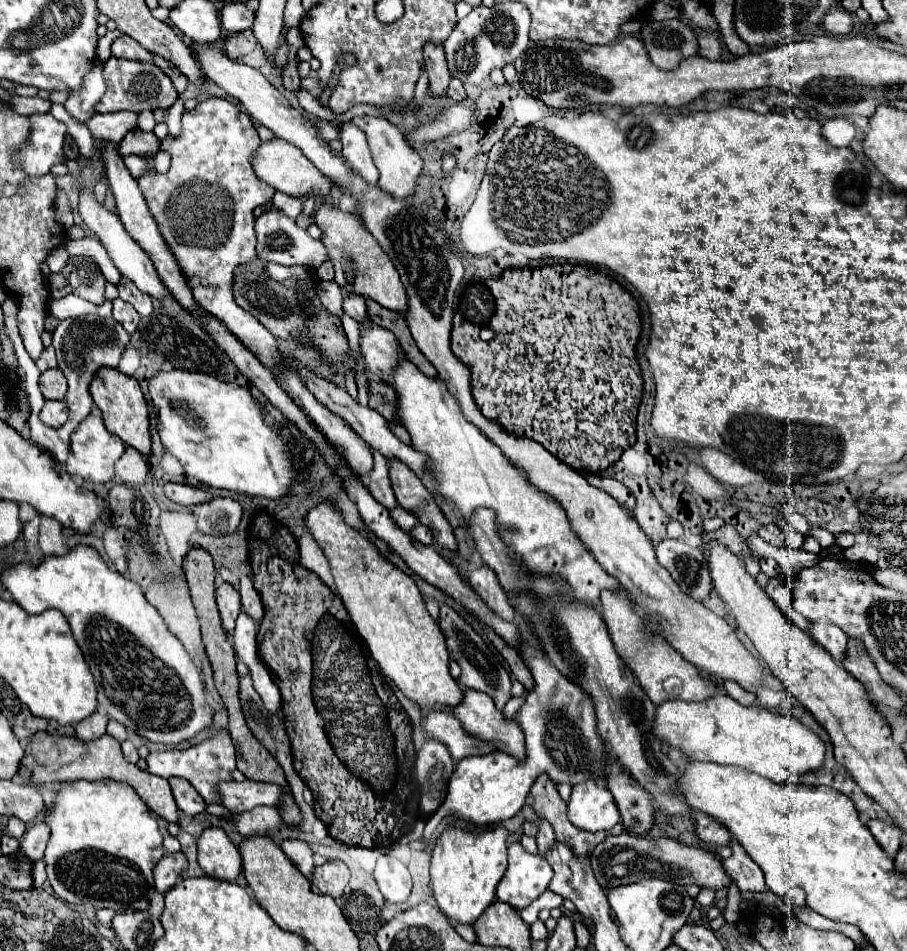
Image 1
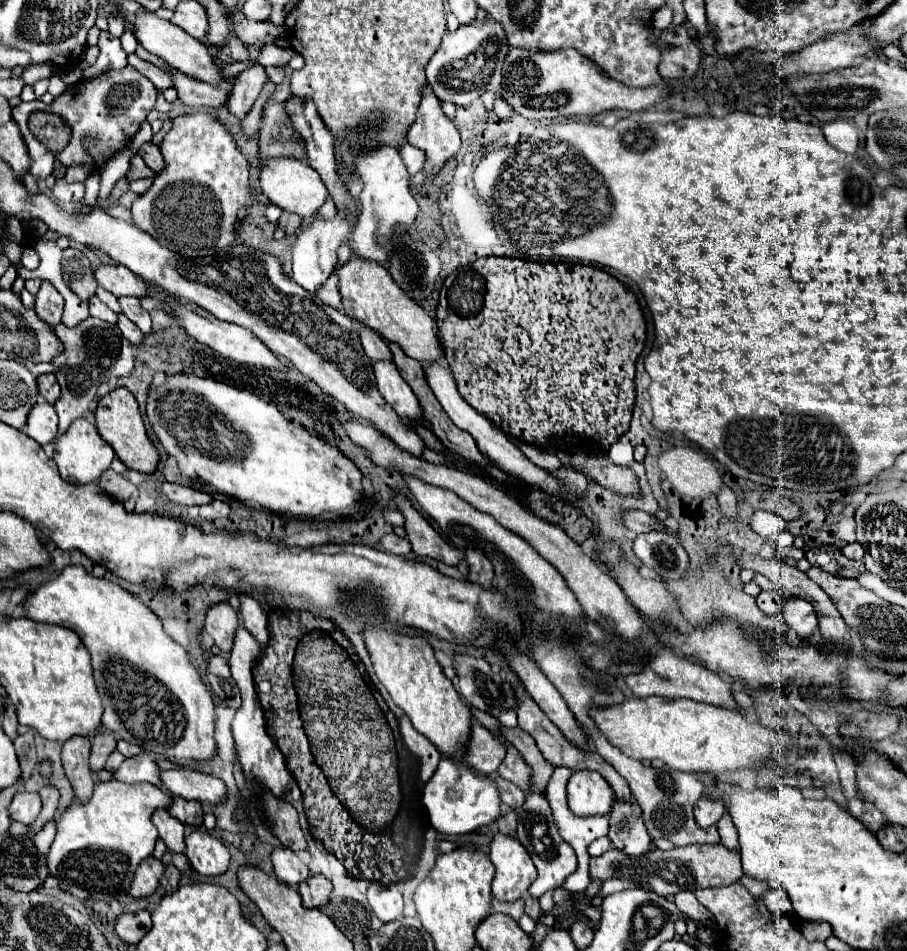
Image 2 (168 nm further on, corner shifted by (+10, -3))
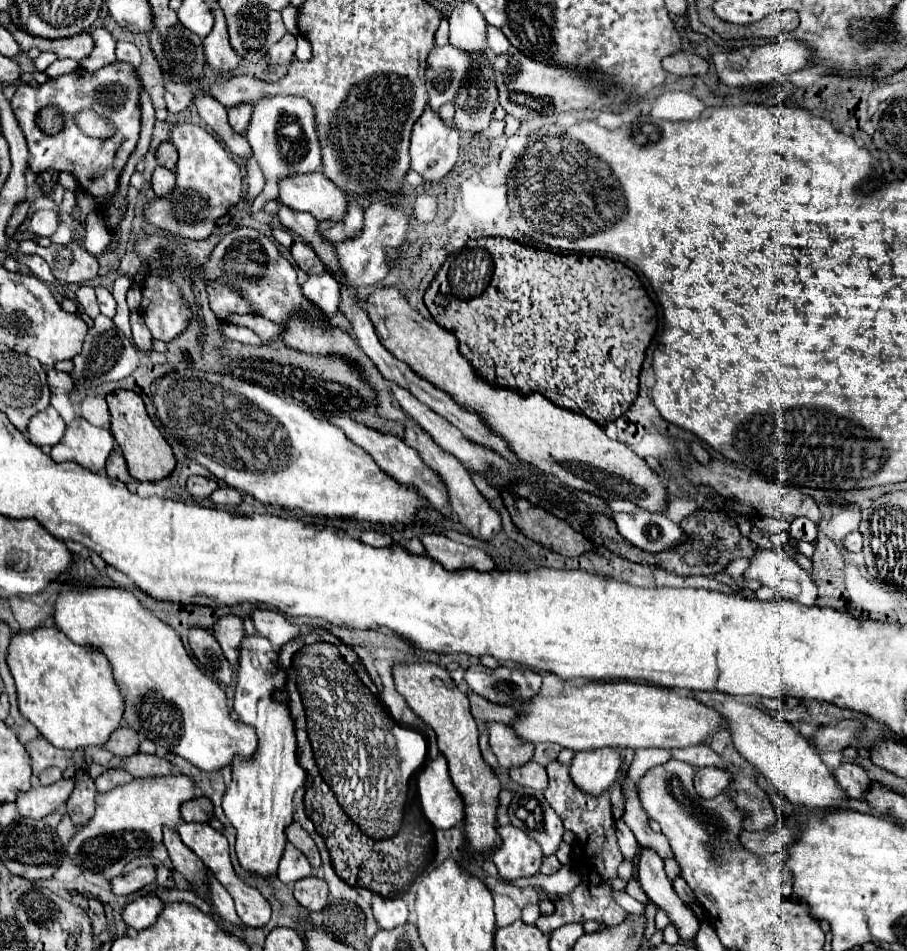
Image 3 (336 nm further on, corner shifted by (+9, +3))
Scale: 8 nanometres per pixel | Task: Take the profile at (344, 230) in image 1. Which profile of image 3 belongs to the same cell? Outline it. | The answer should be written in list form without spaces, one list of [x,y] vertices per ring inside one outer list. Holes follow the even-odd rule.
[[[377,287],[367,297],[365,309],[369,313],[369,319],[379,335],[379,339],[383,339],[383,345],[399,361],[405,361],[419,377],[427,379],[429,383],[435,383],[437,389],[449,393],[457,403],[463,403],[467,407],[467,411],[479,413],[483,417],[483,421],[491,427],[491,431],[495,431],[495,433],[503,435],[507,441],[511,441],[511,449],[515,449],[519,459],[539,465],[539,469],[555,475],[567,487],[581,489],[581,491],[599,495],[603,499],[627,499],[627,501],[631,501],[647,511],[653,511],[653,513],[661,511],[665,507],[665,499],[667,499],[665,485],[661,483],[657,473],[653,469],[649,469],[647,463],[639,455],[635,455],[627,445],[609,439],[601,425],[595,425],[595,421],[591,421],[579,413],[565,411],[565,409],[553,405],[541,393],[523,397],[517,391],[489,387],[487,381],[479,381],[471,369],[471,363],[459,353],[457,337],[451,331],[439,327],[435,321],[427,321],[419,311],[415,311],[409,305],[407,297],[397,287]]]

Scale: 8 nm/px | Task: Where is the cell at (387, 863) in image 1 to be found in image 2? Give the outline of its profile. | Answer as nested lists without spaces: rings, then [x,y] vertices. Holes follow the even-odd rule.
[[[370,883],[368,885],[368,903],[374,911],[374,915],[382,923],[396,921],[402,915],[402,893],[398,885],[380,885],[380,883]]]

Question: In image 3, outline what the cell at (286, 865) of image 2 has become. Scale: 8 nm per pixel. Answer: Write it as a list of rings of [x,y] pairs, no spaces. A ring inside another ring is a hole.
[[[291,843],[285,845],[285,851],[281,855],[279,861],[279,869],[277,869],[277,877],[281,883],[295,883],[307,875],[311,875],[311,863],[307,861],[307,857],[295,849]]]

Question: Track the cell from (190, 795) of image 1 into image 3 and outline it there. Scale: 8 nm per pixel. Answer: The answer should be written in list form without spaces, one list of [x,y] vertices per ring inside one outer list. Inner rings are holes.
[[[197,797],[181,805],[181,815],[183,815],[183,821],[207,823],[213,815],[213,805],[207,797]]]

